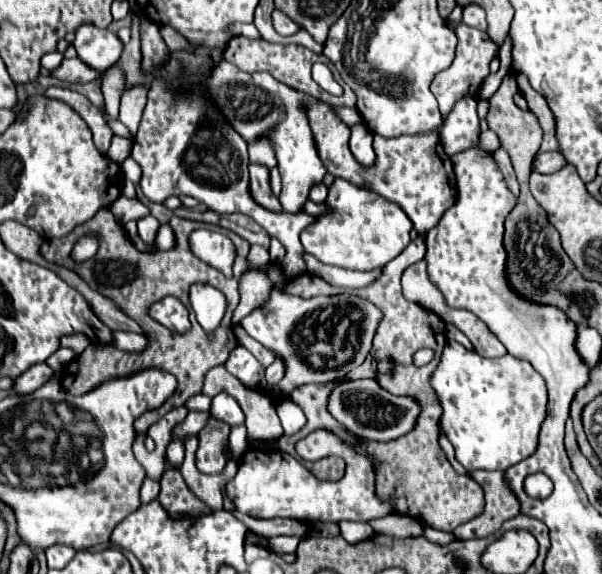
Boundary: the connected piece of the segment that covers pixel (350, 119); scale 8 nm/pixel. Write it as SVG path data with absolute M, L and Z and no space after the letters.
M333 107L333 109L335 109L335 113L337 113L337 117L339 117L347 127L361 123L361 117L359 117L359 113L357 113L355 109L349 109L349 107Z

